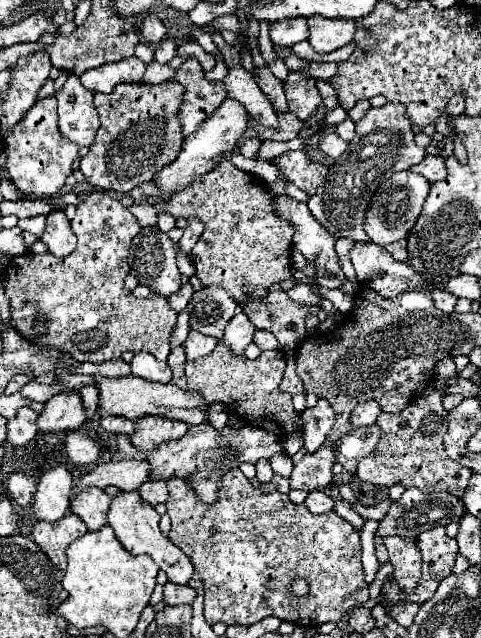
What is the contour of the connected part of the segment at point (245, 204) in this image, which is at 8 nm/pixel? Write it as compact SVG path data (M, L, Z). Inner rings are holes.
M225 158L215 170L207 172L207 176L201 176L195 180L195 184L183 188L183 192L175 192L175 196L169 200L157 206L151 202L129 204L127 210L133 212L141 226L153 226L159 212L167 212L173 218L197 216L205 224L205 230L191 252L197 276L205 288L225 288L237 304L245 302L247 294L251 298L263 298L273 284L293 280L289 264L295 228L287 220L275 216L265 182L249 172L239 170Z

